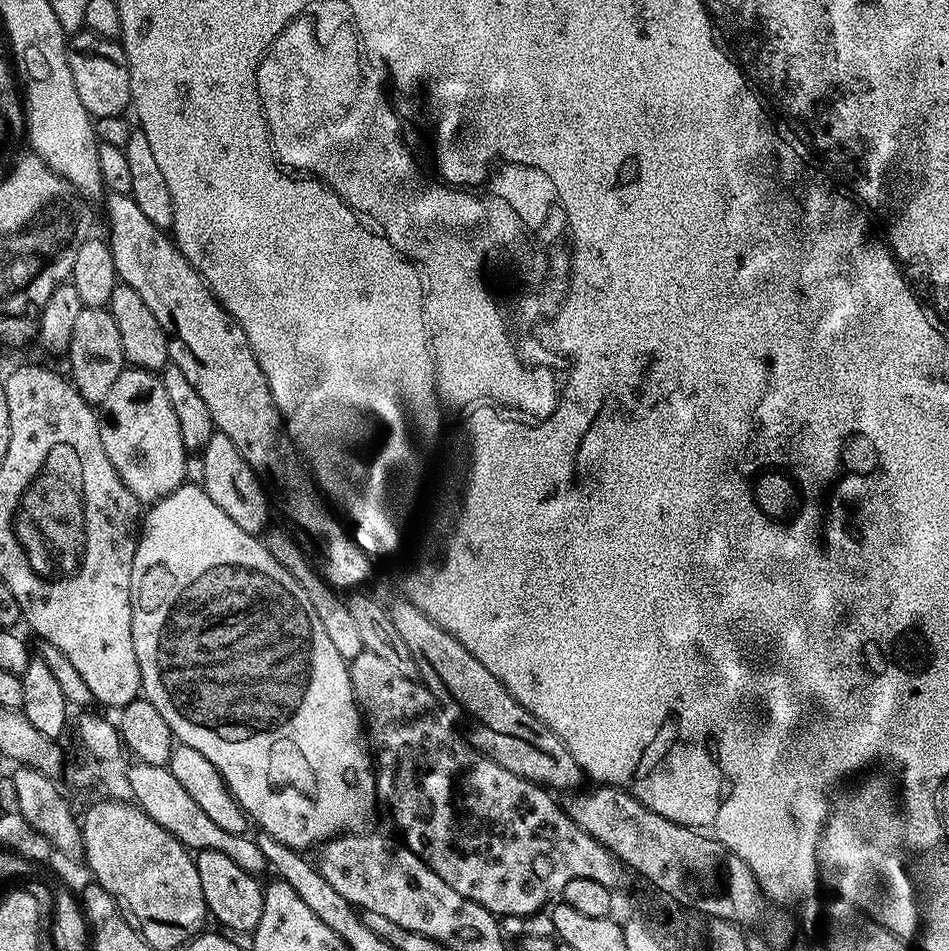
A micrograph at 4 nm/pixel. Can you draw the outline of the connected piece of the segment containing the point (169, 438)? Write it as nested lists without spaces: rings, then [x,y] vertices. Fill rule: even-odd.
[[[125,367],[122,374],[110,386],[110,394],[106,394],[103,404],[98,408],[102,446],[106,446],[106,454],[122,482],[136,499],[141,502],[155,502],[168,496],[185,483],[184,461],[186,449],[182,442],[182,430],[178,430],[178,414],[174,414],[174,406],[170,406],[170,397],[166,395],[163,379],[155,371],[146,368]]]

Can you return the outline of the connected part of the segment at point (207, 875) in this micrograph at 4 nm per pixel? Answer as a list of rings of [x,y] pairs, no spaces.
[[[201,848],[195,853],[198,882],[202,882],[202,894],[208,907],[211,919],[217,920],[229,933],[245,932],[251,934],[256,931],[258,922],[262,918],[264,905],[264,888],[259,884],[253,873],[242,870],[234,858],[222,854],[218,850]]]

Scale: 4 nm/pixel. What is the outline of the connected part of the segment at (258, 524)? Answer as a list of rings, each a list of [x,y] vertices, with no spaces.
[[[213,431],[212,437],[202,450],[205,462],[205,482],[202,485],[204,493],[233,520],[237,526],[242,526],[242,530],[258,534],[268,525],[268,496],[265,485],[252,467],[238,454],[238,449],[234,447],[234,442],[226,438],[226,434]]]

